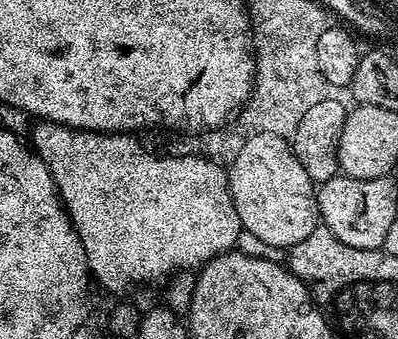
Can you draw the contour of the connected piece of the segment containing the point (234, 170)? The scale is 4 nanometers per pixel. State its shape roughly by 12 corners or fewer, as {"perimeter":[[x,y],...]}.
{"perimeter":[[252,135],[232,160],[232,204],[266,246],[319,221],[316,184],[285,138]]}

